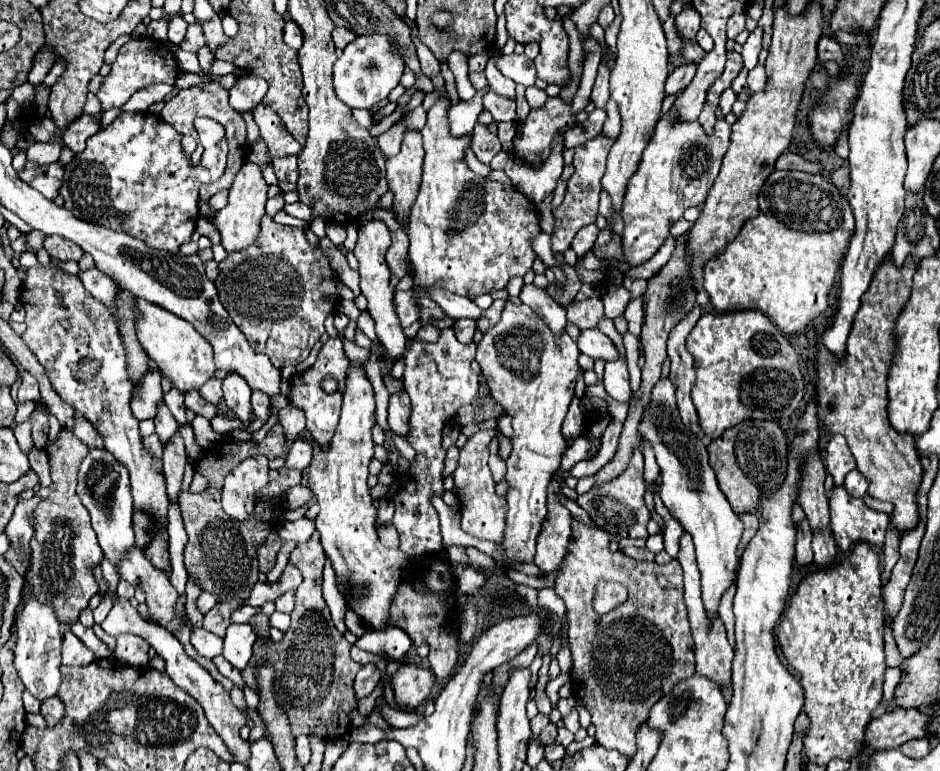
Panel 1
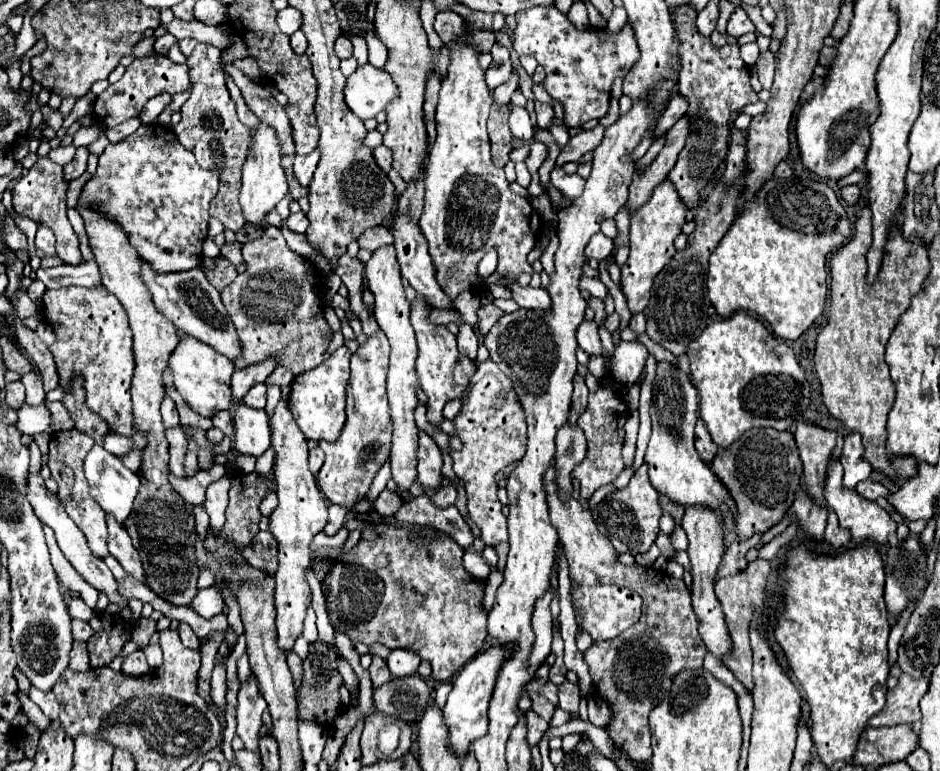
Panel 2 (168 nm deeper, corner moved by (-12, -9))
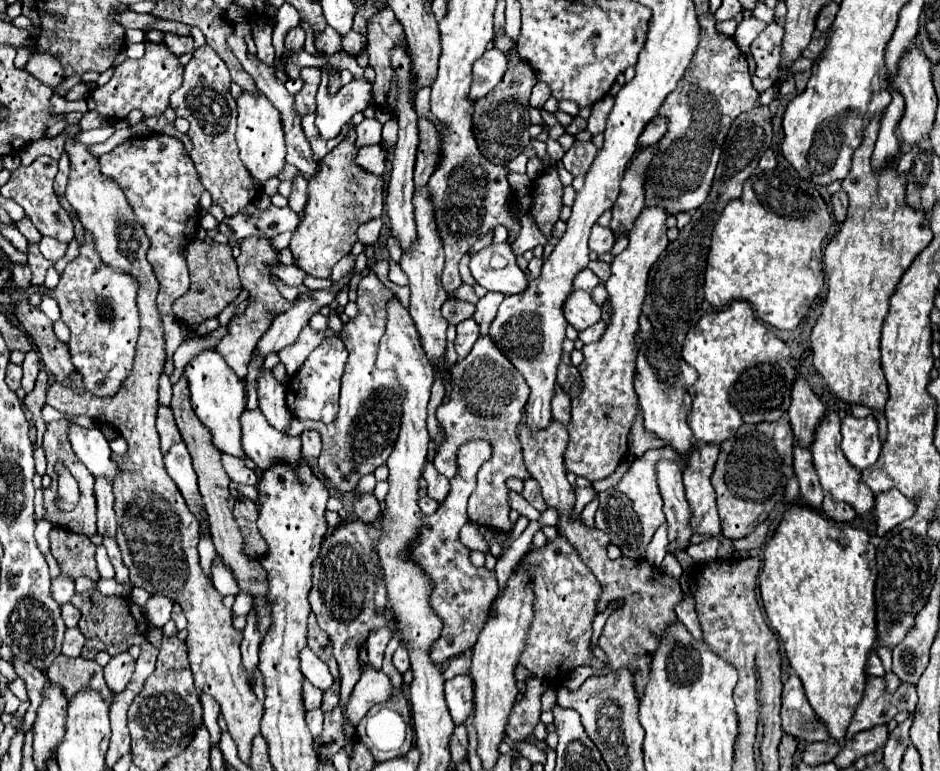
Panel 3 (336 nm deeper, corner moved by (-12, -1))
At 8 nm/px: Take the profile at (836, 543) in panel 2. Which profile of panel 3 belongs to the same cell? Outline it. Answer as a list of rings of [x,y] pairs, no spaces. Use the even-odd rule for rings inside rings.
[[[824,496],[822,502],[822,510],[828,518],[836,520],[836,522],[850,522],[856,516],[856,510],[850,504],[840,504],[838,500],[832,500],[832,496]]]

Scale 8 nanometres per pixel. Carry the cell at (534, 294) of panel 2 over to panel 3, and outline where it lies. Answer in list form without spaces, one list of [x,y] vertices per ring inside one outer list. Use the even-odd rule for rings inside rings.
[[[508,242],[492,244],[470,256],[468,264],[474,280],[490,292],[502,292],[504,296],[524,292],[528,280],[516,264],[516,256]]]

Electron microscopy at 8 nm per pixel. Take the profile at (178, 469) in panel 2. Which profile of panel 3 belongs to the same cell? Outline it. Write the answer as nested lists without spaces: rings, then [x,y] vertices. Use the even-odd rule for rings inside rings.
[[[160,404],[156,428],[158,428],[158,434],[160,434],[160,442],[162,442],[162,452],[168,452],[172,444],[176,444],[176,442],[182,440],[178,428],[176,428],[172,410],[170,410],[168,406],[162,406],[162,404]]]

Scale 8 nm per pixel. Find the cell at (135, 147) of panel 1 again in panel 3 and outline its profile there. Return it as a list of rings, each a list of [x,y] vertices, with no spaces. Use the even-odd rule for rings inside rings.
[[[154,132],[146,138],[128,138],[110,154],[100,156],[100,166],[104,176],[112,176],[120,184],[136,214],[136,220],[140,220],[150,236],[148,262],[152,264],[159,282],[156,304],[160,314],[172,316],[172,302],[186,294],[190,286],[188,266],[182,252],[200,224],[196,204],[204,192],[204,186],[200,184],[194,164],[190,156],[186,156],[180,140]]]

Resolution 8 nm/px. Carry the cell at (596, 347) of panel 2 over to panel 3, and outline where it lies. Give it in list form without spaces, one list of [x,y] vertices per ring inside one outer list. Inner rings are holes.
[[[574,290],[564,302],[564,318],[580,332],[600,320],[600,306],[594,304],[590,292]]]

